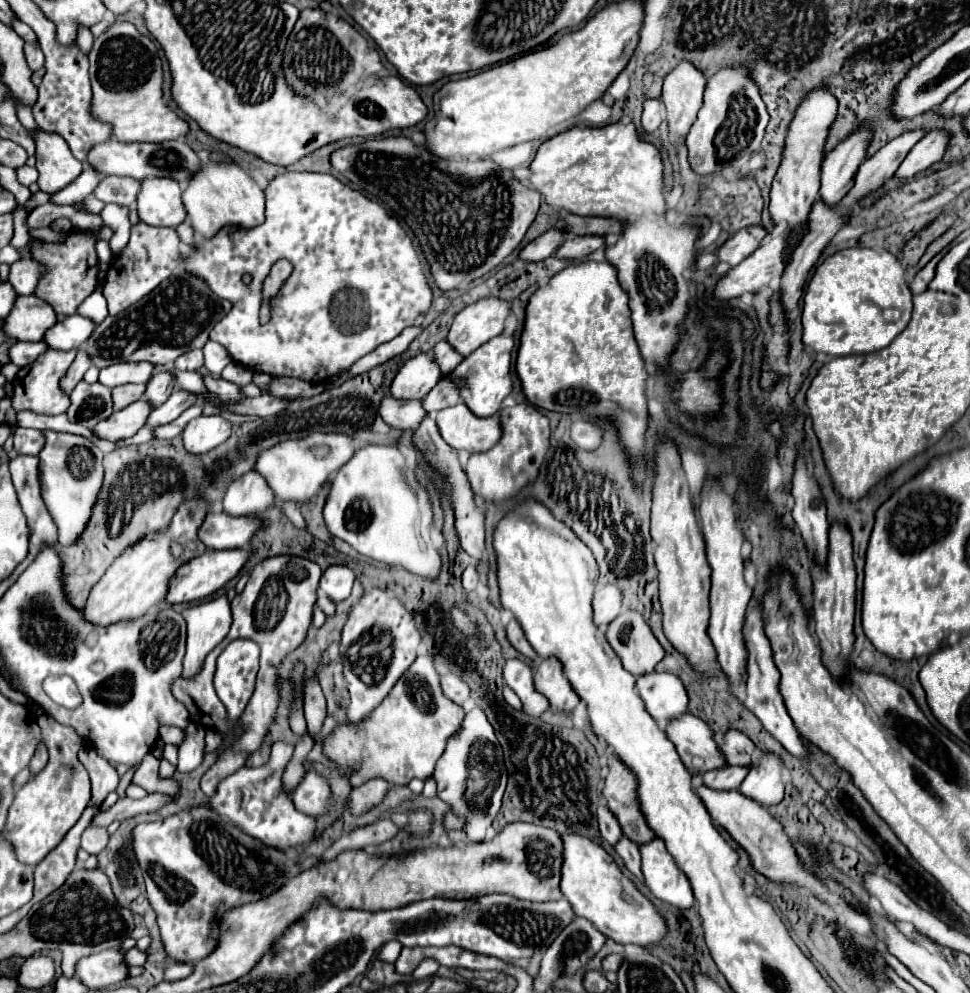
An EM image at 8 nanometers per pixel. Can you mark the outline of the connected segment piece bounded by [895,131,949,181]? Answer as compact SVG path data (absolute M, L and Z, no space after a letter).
M945 131L927 133L917 145L913 145L913 149L905 157L905 161L899 165L895 177L901 181L909 181L909 179L917 177L919 173L923 173L925 169L929 169L933 163L941 161L947 141L949 141L949 137Z

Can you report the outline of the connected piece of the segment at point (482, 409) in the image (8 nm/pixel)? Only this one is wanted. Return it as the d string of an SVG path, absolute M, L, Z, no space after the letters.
M497 335L493 341L481 345L469 357L465 357L449 379L459 387L463 403L477 417L493 417L501 411L503 399L511 393L511 349L513 339L505 335Z

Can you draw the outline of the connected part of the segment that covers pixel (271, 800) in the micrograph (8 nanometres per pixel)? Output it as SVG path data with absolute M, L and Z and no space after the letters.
M277 741L271 751L271 761L261 767L241 767L233 775L225 777L217 793L211 797L211 807L221 815L225 821L249 833L251 837L259 837L267 845L279 845L279 849L293 849L305 841L309 841L315 833L315 819L303 815L295 809L291 797L283 789L283 773L287 763L291 761L293 747L289 743Z

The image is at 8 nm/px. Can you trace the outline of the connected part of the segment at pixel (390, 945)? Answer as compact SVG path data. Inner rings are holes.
M389 941L383 947L385 948L381 949L377 958L390 964L395 962L403 948L399 941Z

